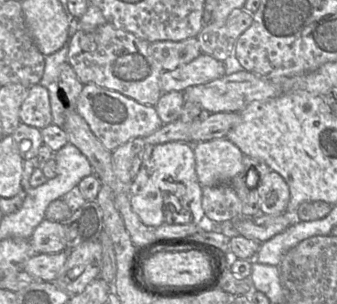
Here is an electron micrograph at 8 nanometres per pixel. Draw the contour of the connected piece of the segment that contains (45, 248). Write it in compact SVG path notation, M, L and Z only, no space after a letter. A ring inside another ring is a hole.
M44 219L29 238L33 251L58 253L68 249L65 228L62 222Z

